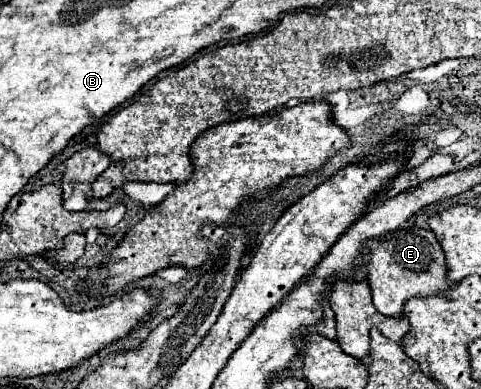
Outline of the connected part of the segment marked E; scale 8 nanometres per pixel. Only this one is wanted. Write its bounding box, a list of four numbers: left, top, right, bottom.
[367,225,449,319]

